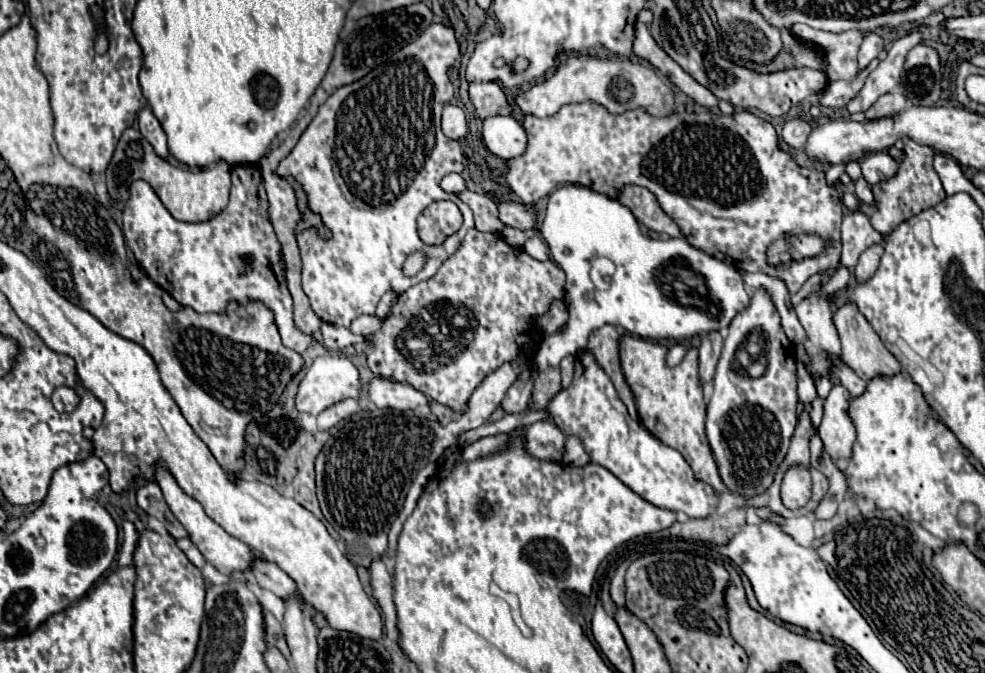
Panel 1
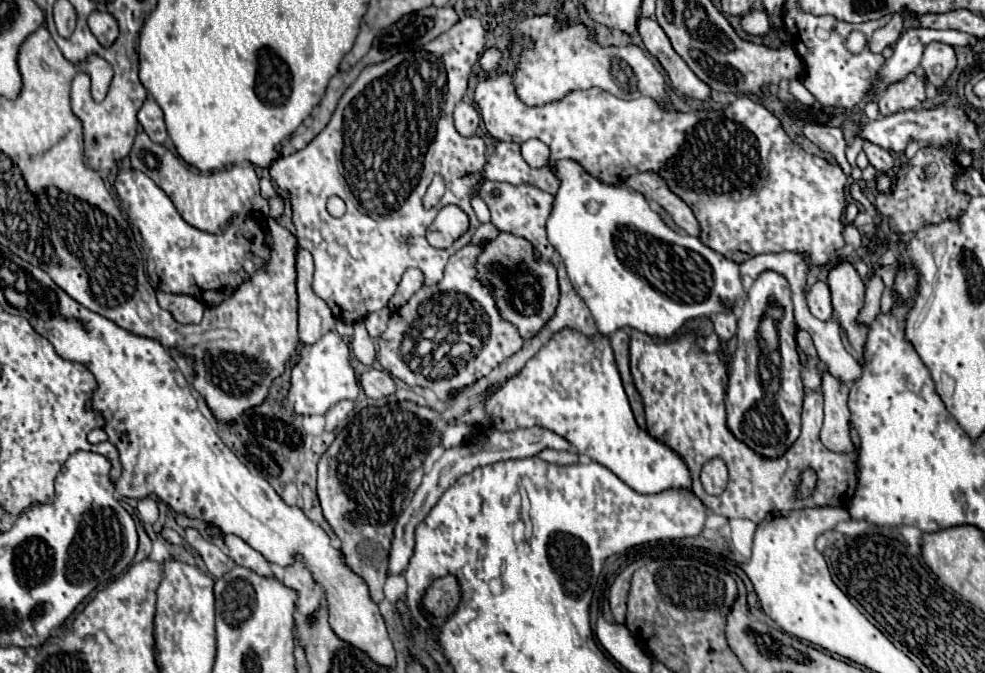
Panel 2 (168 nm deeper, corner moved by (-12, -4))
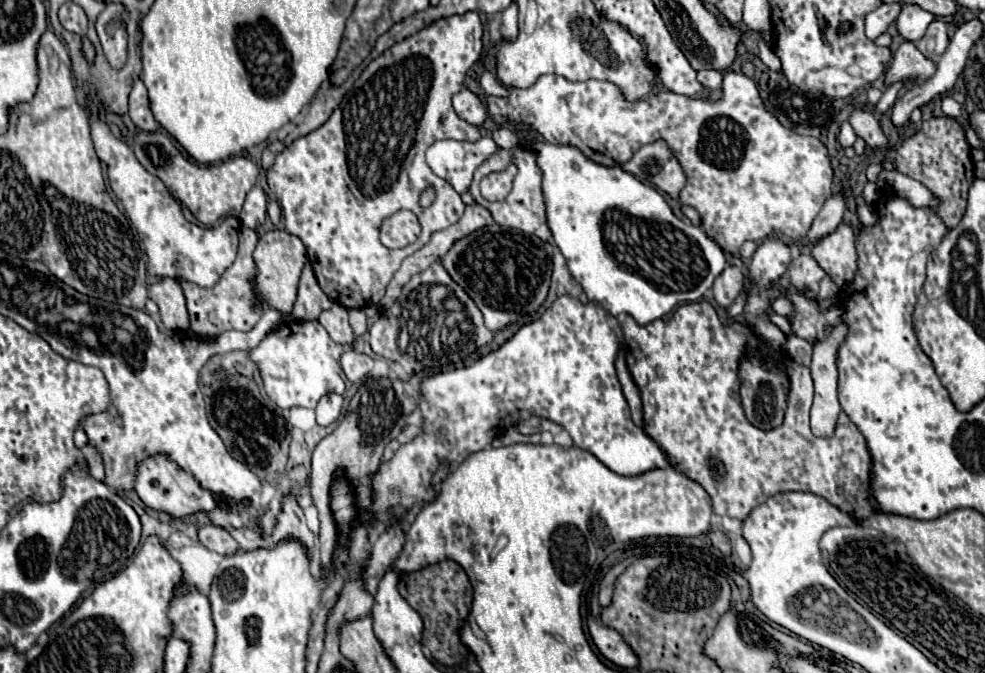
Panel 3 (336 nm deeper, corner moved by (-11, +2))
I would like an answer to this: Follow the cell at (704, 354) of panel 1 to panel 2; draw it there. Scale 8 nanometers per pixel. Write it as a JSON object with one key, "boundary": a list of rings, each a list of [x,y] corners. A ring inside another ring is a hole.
{"boundary":[[[721,313],[721,315],[713,315],[713,325],[715,325],[715,333],[719,337],[719,341],[725,345],[731,337],[735,337],[737,333],[737,319],[735,315],[729,313]]]}

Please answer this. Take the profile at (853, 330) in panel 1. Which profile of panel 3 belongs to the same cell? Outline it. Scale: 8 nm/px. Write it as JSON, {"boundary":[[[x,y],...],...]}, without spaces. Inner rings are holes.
{"boundary":[[[842,221],[836,231],[818,239],[812,245],[812,257],[842,289],[856,273],[854,225],[850,221]]]}

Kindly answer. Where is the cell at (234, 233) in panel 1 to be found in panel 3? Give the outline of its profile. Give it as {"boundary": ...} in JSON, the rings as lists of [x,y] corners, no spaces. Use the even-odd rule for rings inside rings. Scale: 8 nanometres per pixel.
{"boundary":[[[88,103],[86,113],[90,119],[94,149],[100,161],[108,163],[110,187],[122,201],[128,219],[144,241],[146,255],[150,259],[148,273],[152,277],[174,277],[192,281],[200,287],[212,287],[222,277],[224,269],[228,269],[236,259],[240,221],[236,217],[226,217],[218,227],[198,227],[190,223],[182,213],[182,205],[170,195],[166,185],[138,163],[132,149],[122,139],[110,133],[110,127],[100,121],[98,113],[94,113]]]}

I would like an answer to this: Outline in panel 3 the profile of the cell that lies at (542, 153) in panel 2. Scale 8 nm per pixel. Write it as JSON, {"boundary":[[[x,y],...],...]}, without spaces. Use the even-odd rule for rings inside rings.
{"boundary":[[[538,141],[536,145],[530,145],[534,151],[536,151],[536,161],[538,161],[538,167],[542,169],[542,191],[544,191],[544,201],[546,201],[546,213],[548,213],[548,227],[554,235],[554,243],[560,247],[562,255],[566,257],[566,263],[568,263],[568,269],[572,273],[572,277],[584,287],[586,295],[590,301],[596,301],[598,305],[602,305],[604,309],[608,309],[612,315],[620,315],[620,313],[628,313],[636,319],[636,323],[640,325],[648,325],[652,323],[654,319],[660,319],[668,313],[672,313],[678,305],[682,303],[690,303],[690,301],[698,301],[706,289],[712,287],[712,281],[714,277],[718,277],[726,265],[726,257],[724,257],[724,251],[716,245],[716,241],[712,241],[700,227],[696,225],[688,225],[684,223],[682,219],[678,219],[670,205],[666,203],[666,199],[650,185],[644,185],[642,181],[638,181],[632,173],[624,171],[620,165],[614,165],[614,167],[604,167],[600,163],[594,163],[592,159],[588,159],[578,147],[572,147],[572,145],[552,145],[552,143],[544,143],[544,141]]]}

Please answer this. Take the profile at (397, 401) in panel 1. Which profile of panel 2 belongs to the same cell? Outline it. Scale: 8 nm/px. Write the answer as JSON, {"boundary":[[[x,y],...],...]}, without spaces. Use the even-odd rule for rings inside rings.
{"boundary":[[[369,369],[361,375],[361,387],[371,399],[381,399],[397,391],[397,385],[391,379],[391,375],[387,371],[377,371],[377,369]]]}

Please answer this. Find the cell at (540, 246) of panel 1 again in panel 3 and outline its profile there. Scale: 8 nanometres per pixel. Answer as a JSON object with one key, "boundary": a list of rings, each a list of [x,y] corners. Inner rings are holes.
{"boundary":[[[518,145],[518,147],[514,147],[514,149],[498,149],[494,155],[490,155],[490,157],[476,169],[474,179],[472,179],[470,187],[468,187],[468,193],[474,197],[476,203],[480,203],[482,207],[486,207],[486,209],[492,213],[492,217],[494,217],[494,221],[496,221],[498,225],[514,227],[514,229],[520,229],[520,231],[524,231],[524,233],[538,235],[538,237],[544,239],[544,241],[550,241],[552,233],[550,233],[550,229],[548,229],[548,225],[546,225],[546,209],[544,209],[544,197],[542,197],[540,185],[542,185],[542,171],[540,171],[540,167],[536,165],[536,153],[534,153],[532,149],[528,149],[528,147],[524,147],[524,145]],[[510,163],[514,163],[514,165],[518,167],[518,173],[514,175],[512,191],[510,191],[508,197],[506,197],[504,201],[500,201],[500,203],[486,201],[486,199],[480,195],[480,189],[478,189],[480,179],[486,177],[488,173],[504,171]]]}

